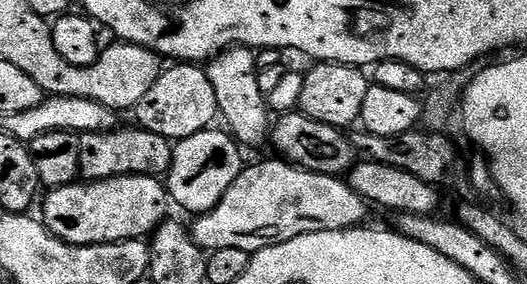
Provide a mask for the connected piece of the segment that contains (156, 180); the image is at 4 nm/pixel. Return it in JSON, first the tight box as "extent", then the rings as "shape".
{"extent":[39,177,171,245],"shape":[[[108,177],[102,181],[85,181],[50,189],[44,194],[45,206],[39,212],[40,220],[49,231],[69,245],[102,245],[118,241],[136,241],[148,238],[170,216],[171,198],[166,182],[160,177]]]}

